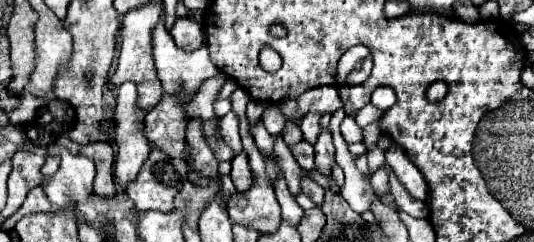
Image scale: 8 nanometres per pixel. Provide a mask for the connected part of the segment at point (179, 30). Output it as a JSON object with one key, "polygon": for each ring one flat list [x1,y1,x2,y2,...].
{"polygon":[[178,18,178,22,172,28,172,38,178,44,178,48,196,50,204,46,204,28,202,24,196,24,190,18]]}

